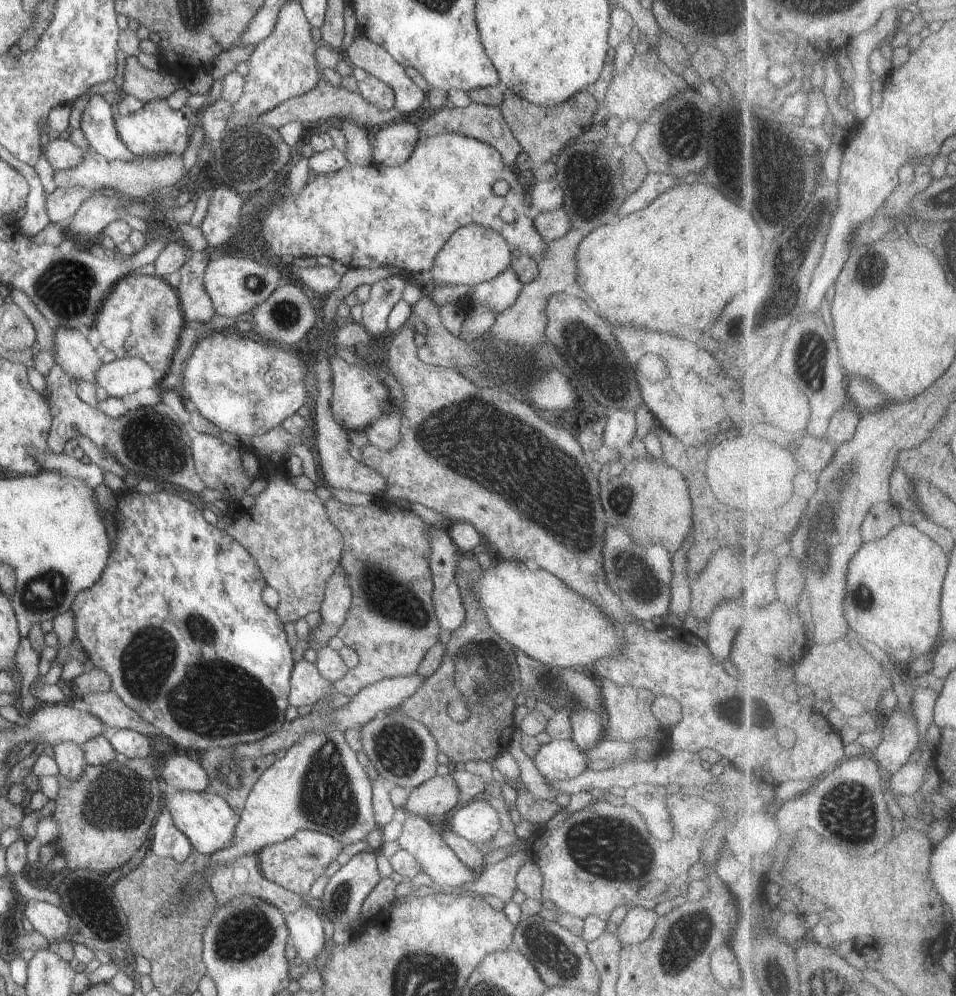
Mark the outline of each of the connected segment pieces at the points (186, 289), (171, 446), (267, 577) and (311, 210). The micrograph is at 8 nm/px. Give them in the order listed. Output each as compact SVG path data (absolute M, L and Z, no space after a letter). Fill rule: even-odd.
M212 251L193 252L179 269L182 278L177 292L187 326L208 323L215 315L212 298L204 288L204 276L212 254Z
M55 365L45 379L46 390L43 398L46 398L50 408L53 426L46 440L50 451L63 453L64 445L76 436L78 430L77 432L89 438L98 449L115 458L116 462L127 469L133 479L155 480L161 486L178 491L189 490L196 494L207 488L202 478L196 474L190 450L191 439L186 426L170 407L159 402L154 406L130 410L120 418L110 418L78 398L76 392L78 383L59 365Z
M266 464L266 468L270 470L266 474L266 488L255 497L254 504L249 508L250 514L233 520L224 532L232 536L236 542L240 542L244 550L248 550L266 585L276 590L277 595L280 596L280 604L275 612L282 620L282 624L286 624L304 619L310 612L320 611L326 584L342 559L344 540L340 530L328 518L324 501L315 492L296 489L286 473L276 472L274 464Z
M440 132L420 136L412 156L399 166L386 167L375 161L370 166L347 163L341 170L308 180L297 195L285 190L256 212L256 234L263 236L269 254L276 261L328 256L348 268L392 266L407 277L432 270L434 258L444 244L458 228L467 225L490 228L522 254L540 258L548 250L548 242L544 243L533 220L527 216L529 207L524 204L526 192L522 181L516 168L509 166L492 146L468 136ZM496 182L506 182L510 190L506 194L496 194Z

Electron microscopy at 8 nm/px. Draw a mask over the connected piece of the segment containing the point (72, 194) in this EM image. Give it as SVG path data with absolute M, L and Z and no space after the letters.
M58 188L51 194L46 194L46 212L52 223L68 223L78 208L86 202L92 192L86 188Z

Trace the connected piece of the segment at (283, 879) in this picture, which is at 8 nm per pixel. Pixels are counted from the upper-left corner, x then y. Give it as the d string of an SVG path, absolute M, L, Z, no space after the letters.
M296 830L296 833L286 838L284 842L264 846L264 849L258 852L259 868L268 881L282 886L293 894L305 897L308 896L312 884L325 873L328 865L334 862L344 847L328 834Z

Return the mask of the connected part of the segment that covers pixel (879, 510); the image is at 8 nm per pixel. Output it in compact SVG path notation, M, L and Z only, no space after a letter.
M882 502L872 508L863 525L864 541L876 542L884 539L896 526L904 525L900 506L892 502Z

